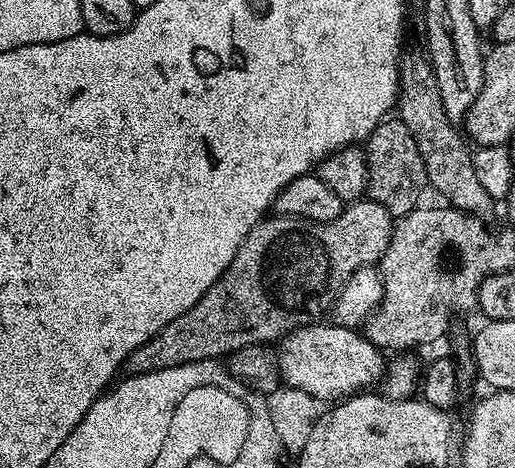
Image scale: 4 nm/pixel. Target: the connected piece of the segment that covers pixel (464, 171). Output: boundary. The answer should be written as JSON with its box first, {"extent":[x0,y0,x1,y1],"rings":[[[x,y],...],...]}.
{"extent":[396,52,492,216],"rings":[[[406,52],[399,61],[396,114],[404,124],[408,124],[408,132],[412,132],[416,148],[420,148],[427,183],[431,187],[435,186],[450,201],[447,203],[453,209],[486,216],[492,206],[492,200],[488,192],[484,192],[480,180],[476,180],[476,168],[467,139],[450,119],[448,112],[444,112],[444,100],[440,100],[440,87],[436,84],[434,69],[425,53]]]}

